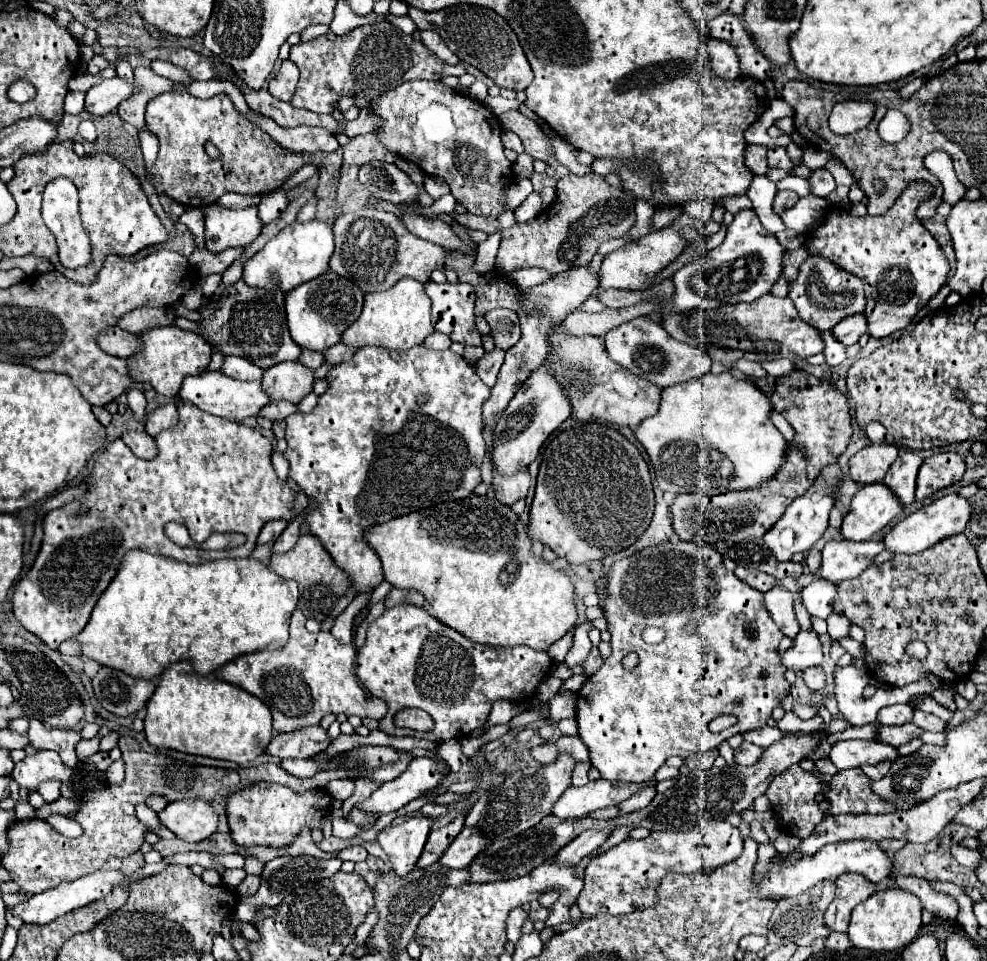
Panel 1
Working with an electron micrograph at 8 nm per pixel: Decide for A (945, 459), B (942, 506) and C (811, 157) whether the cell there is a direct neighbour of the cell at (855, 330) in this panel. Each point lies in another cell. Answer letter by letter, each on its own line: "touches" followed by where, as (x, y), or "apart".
A: apart
B: apart
C: apart

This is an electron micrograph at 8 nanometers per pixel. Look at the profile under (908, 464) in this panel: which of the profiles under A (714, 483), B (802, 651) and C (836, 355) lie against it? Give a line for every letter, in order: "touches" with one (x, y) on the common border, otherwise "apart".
A: apart
B: apart
C: apart

